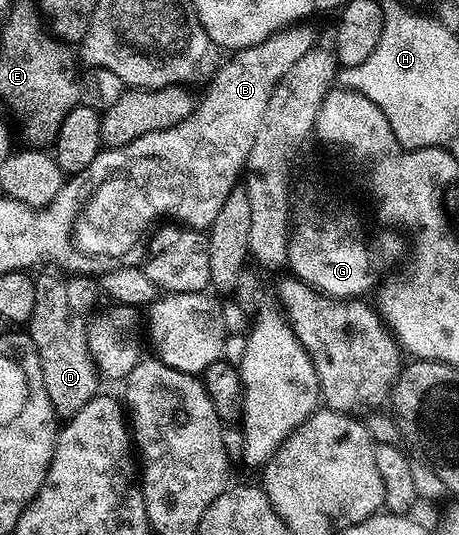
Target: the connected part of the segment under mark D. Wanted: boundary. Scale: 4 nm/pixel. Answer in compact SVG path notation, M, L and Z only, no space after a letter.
M43 273L35 277L35 286L37 287L35 306L33 315L26 323L25 332L33 339L33 347L39 356L41 371L45 379L45 391L49 395L49 403L53 403L56 418L70 419L77 411L81 411L81 407L85 407L85 403L89 403L100 392L101 374L91 358L87 342L87 325L79 318L79 313L71 302L71 293L67 290L66 283L55 273Z

